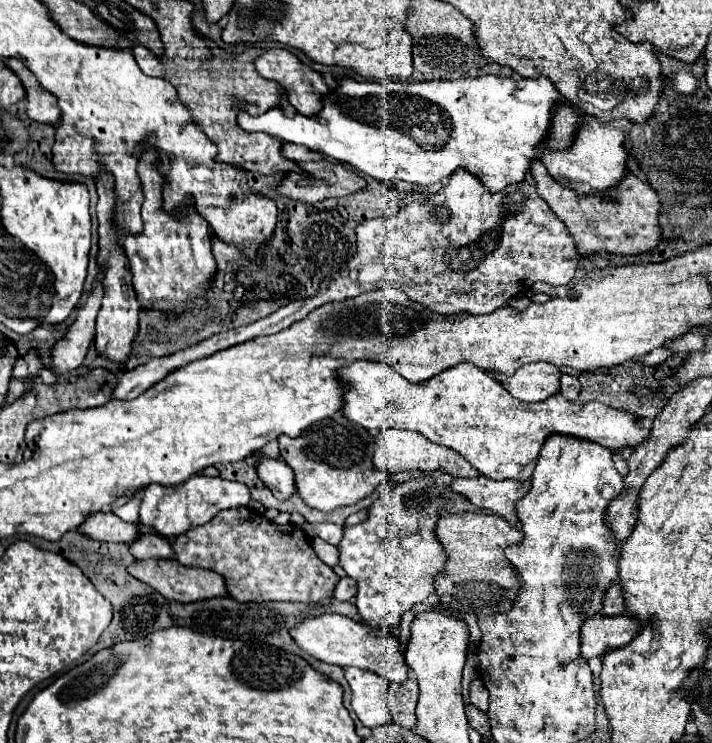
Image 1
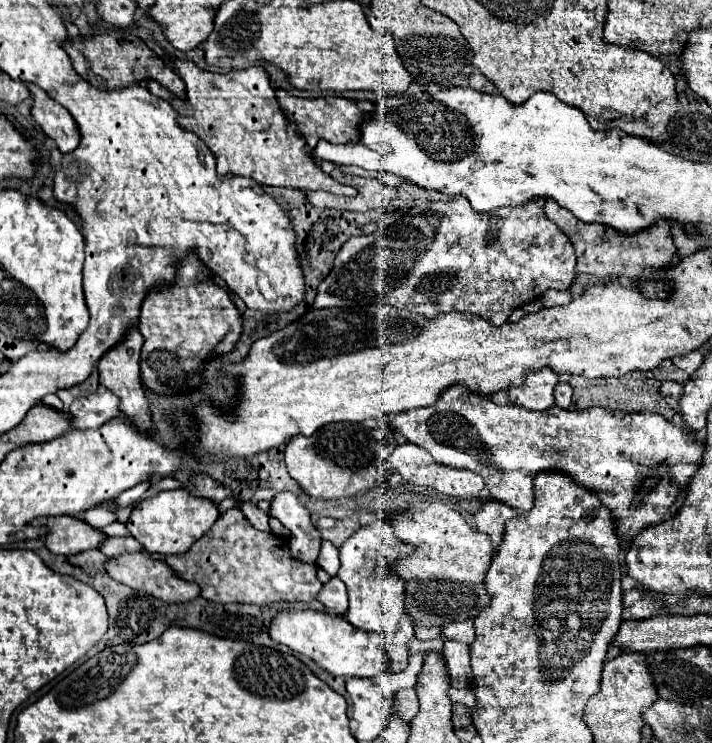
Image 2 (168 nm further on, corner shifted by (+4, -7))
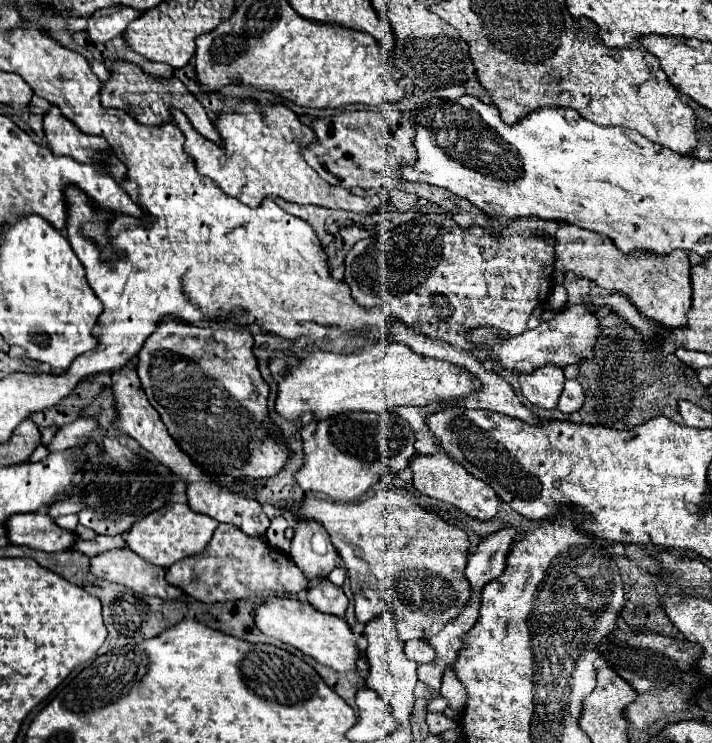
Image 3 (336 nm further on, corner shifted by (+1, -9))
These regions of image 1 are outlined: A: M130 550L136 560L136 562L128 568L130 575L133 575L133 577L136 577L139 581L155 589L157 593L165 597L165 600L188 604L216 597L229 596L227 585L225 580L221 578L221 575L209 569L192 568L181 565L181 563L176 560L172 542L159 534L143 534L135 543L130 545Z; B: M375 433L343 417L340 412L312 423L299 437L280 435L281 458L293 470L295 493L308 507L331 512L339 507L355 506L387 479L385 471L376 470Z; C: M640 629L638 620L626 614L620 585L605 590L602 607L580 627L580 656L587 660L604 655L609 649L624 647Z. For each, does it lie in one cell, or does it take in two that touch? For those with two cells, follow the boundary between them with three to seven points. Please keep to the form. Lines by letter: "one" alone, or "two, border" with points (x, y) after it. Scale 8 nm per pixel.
A: two, border (175, 558), (155, 558), (136, 560)
B: one
C: two, border (625, 614), (620, 613), (612, 616), (595, 615)

